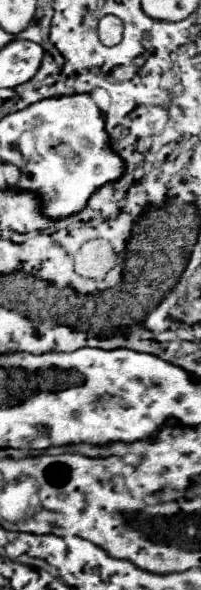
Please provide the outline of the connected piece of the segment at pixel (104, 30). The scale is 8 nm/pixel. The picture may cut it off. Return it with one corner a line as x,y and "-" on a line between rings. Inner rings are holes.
103,16
99,20
99,38
105,46
115,46
122,40
123,22
117,16

